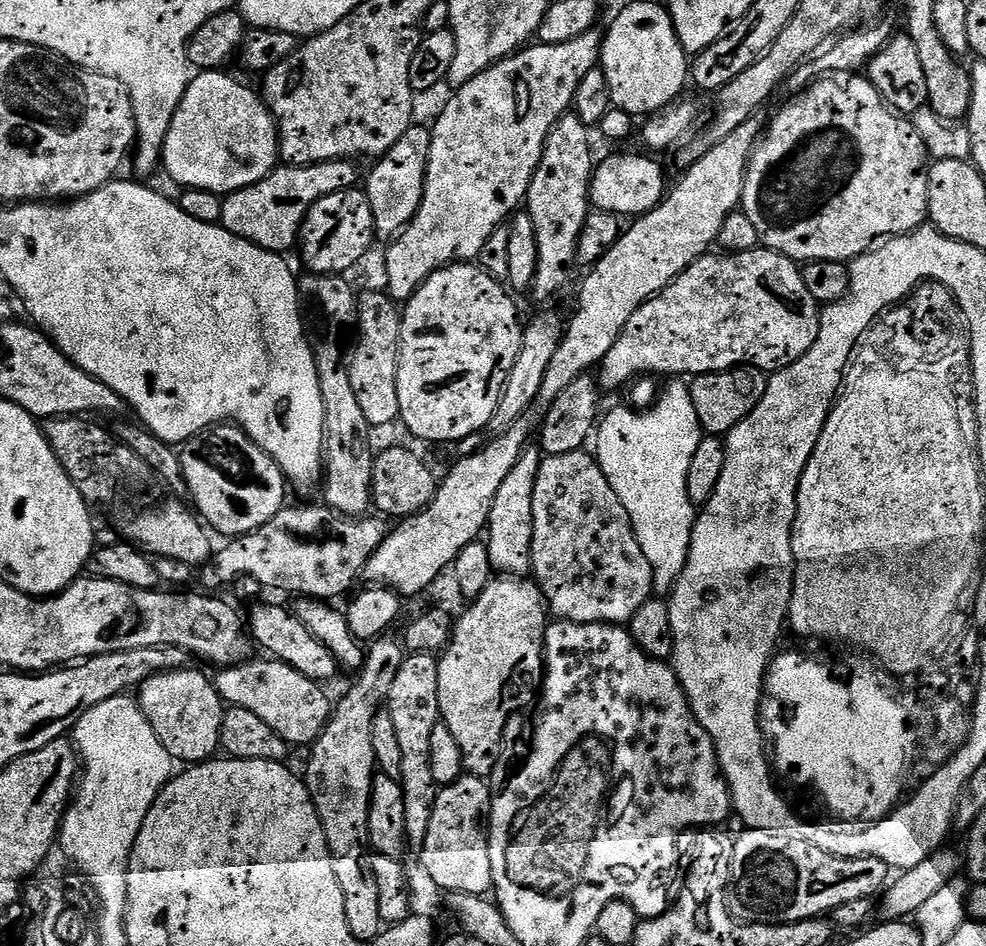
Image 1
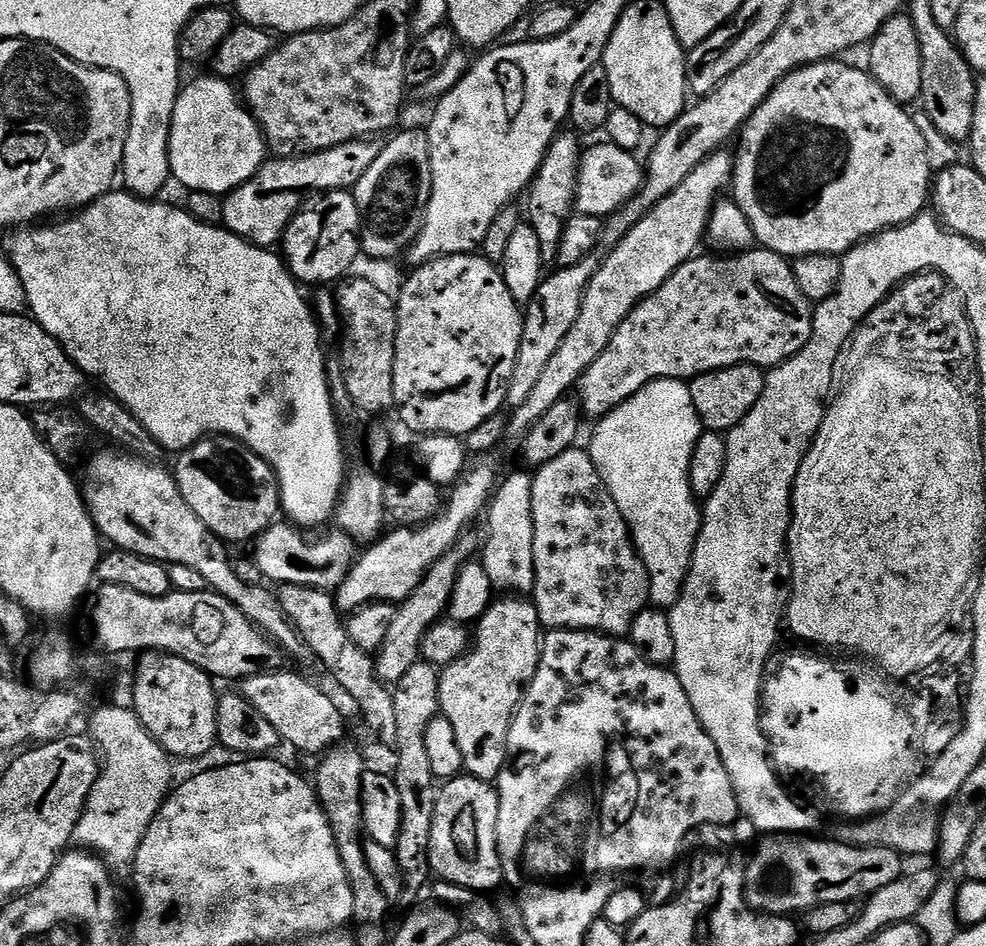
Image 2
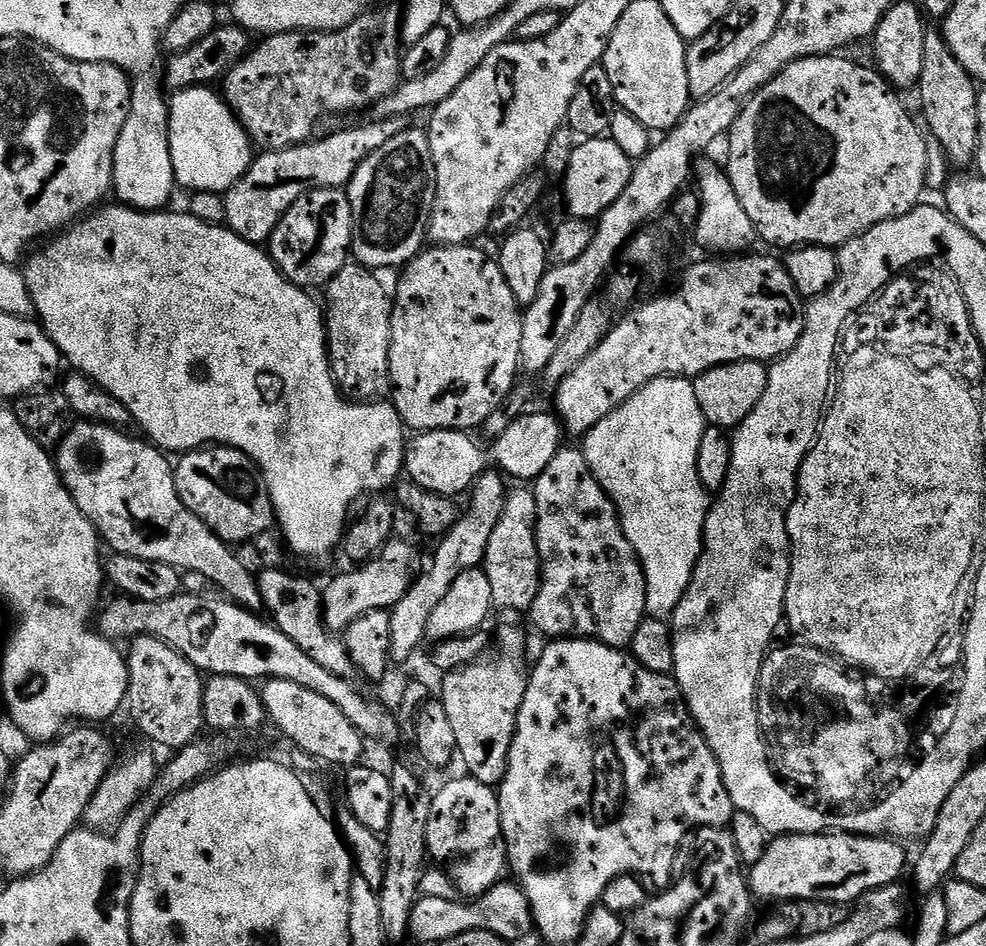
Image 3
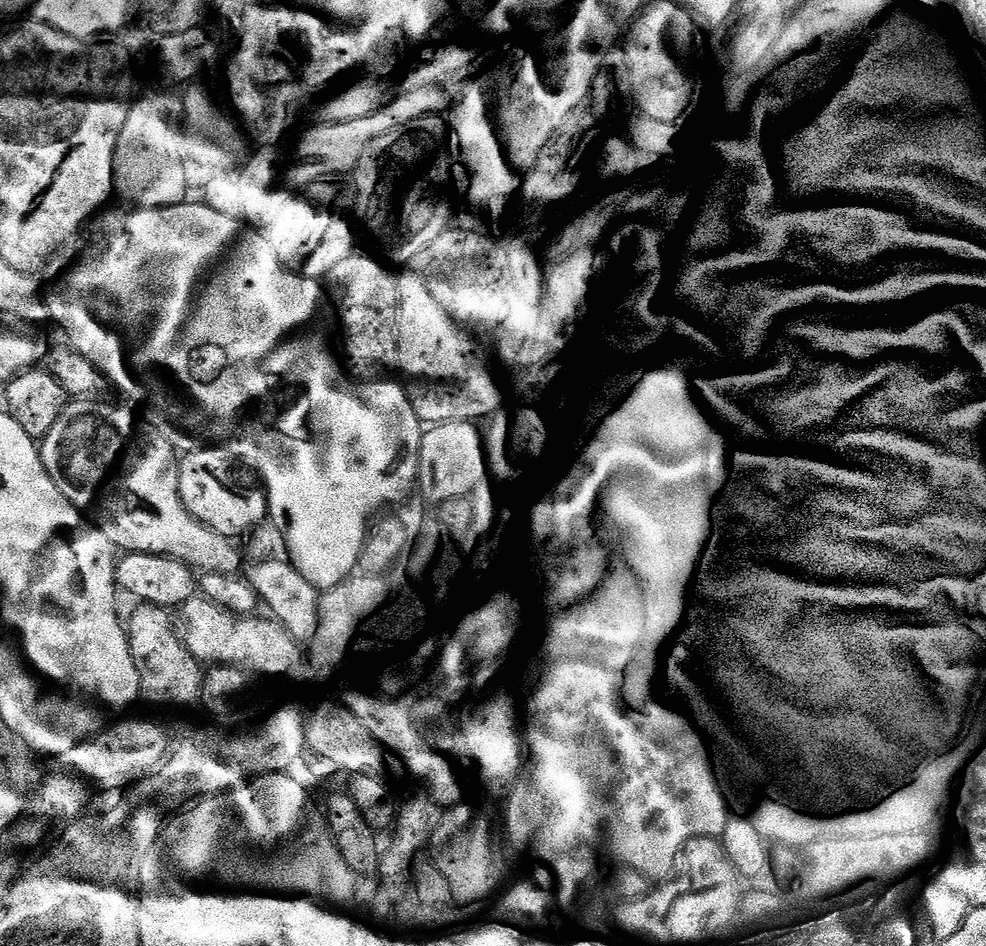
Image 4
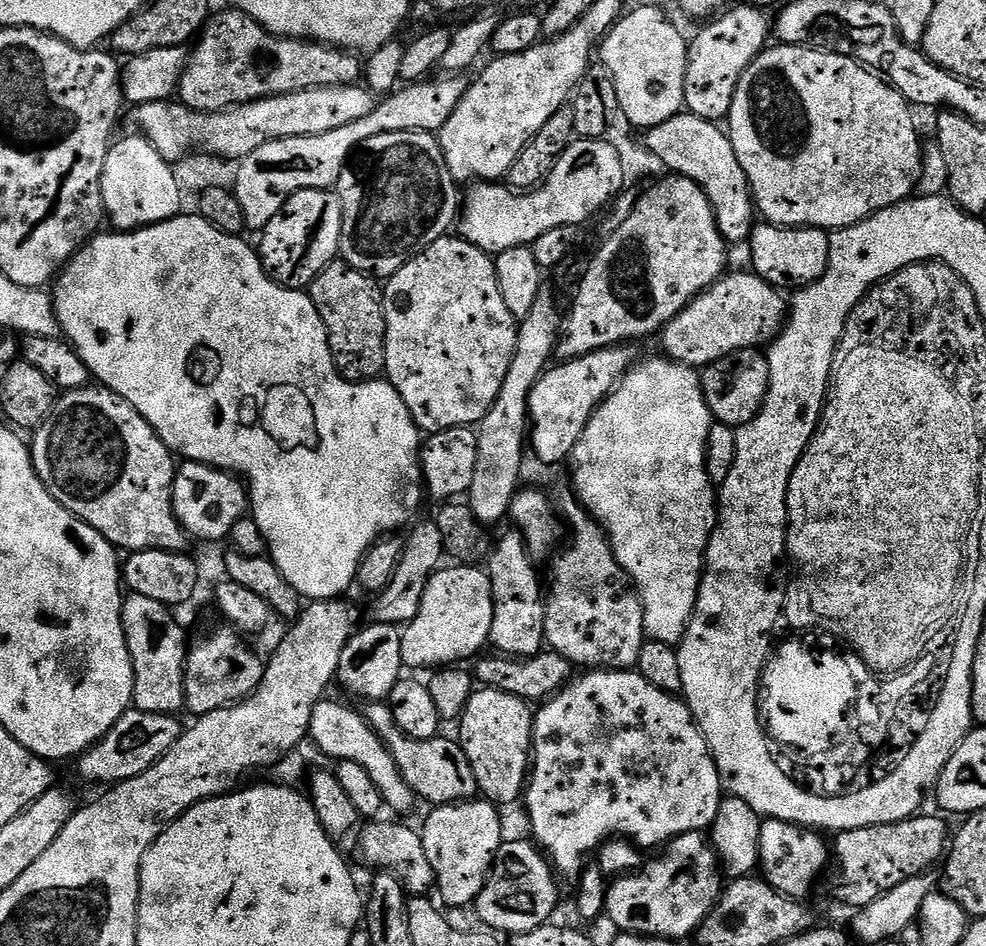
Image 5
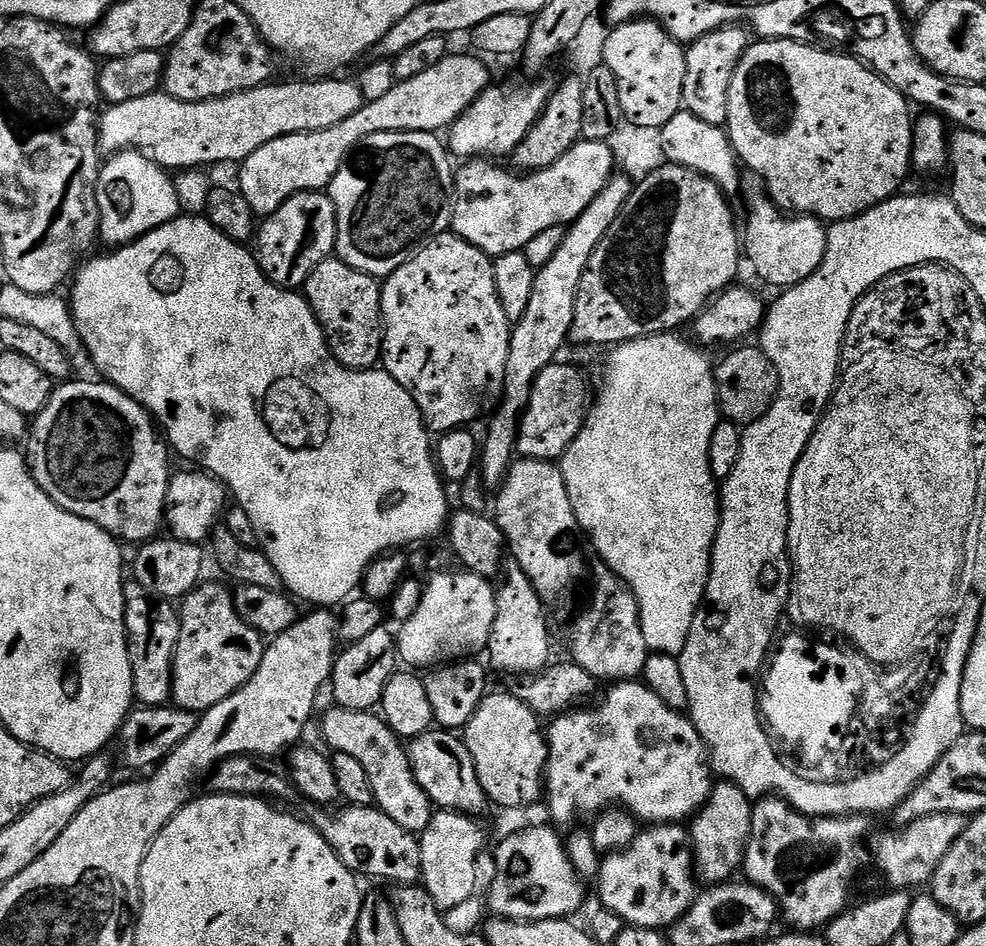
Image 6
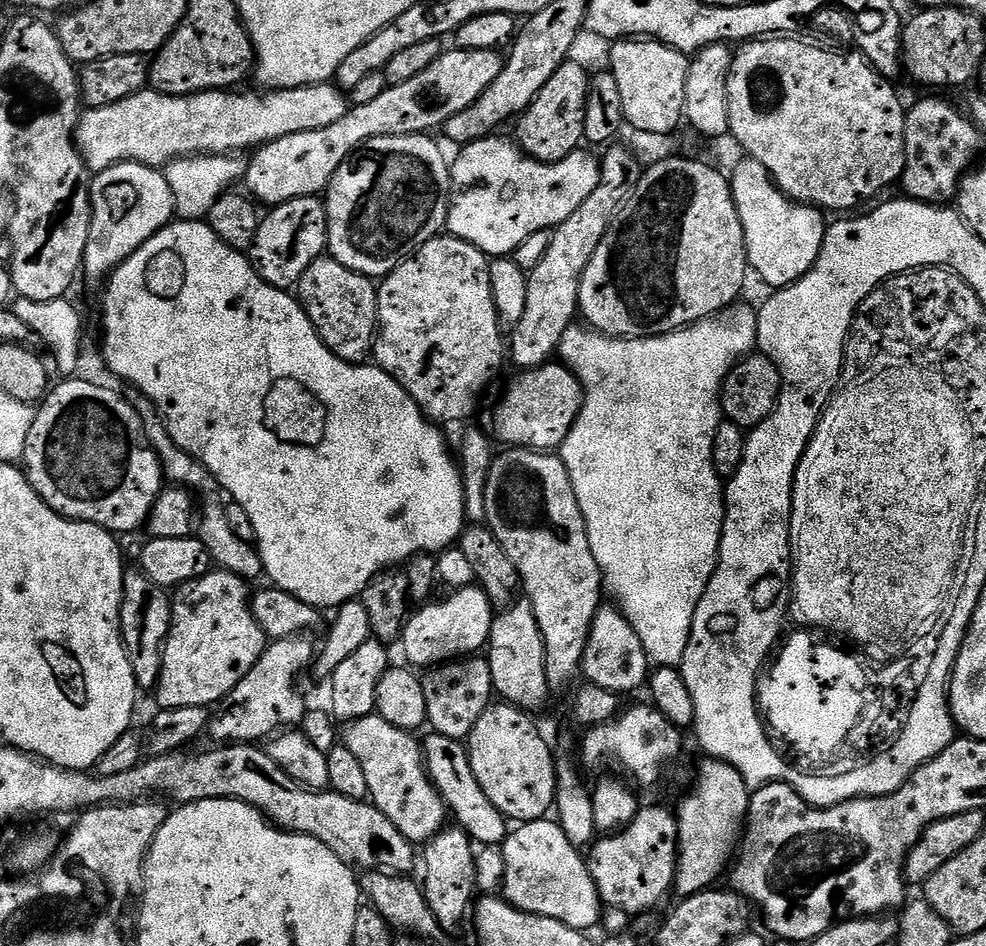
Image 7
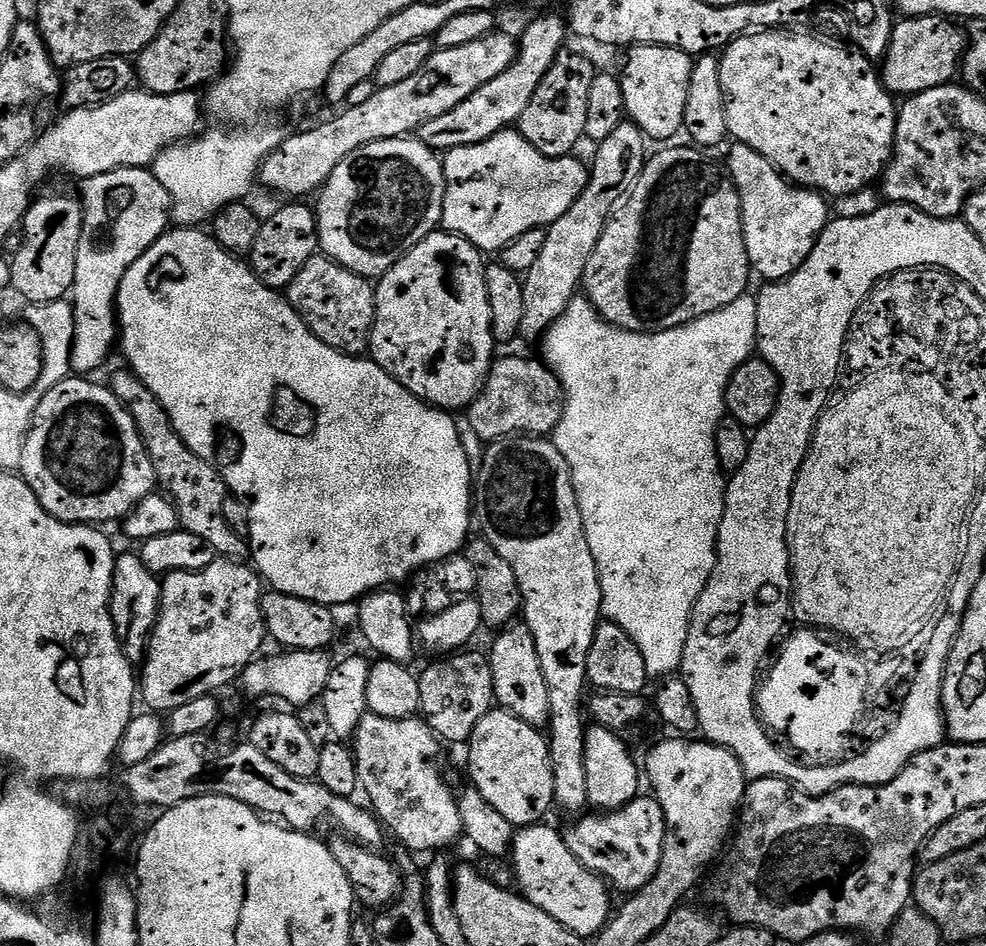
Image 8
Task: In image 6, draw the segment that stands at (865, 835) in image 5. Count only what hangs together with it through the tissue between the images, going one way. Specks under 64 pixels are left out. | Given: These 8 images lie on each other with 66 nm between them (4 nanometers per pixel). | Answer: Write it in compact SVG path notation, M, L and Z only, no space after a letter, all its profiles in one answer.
M930 814L914 822L897 827L897 832L884 832L870 844L870 860L892 890L915 890L931 881L933 874L942 866L942 858L950 851L950 846L966 830L969 817L962 814Z

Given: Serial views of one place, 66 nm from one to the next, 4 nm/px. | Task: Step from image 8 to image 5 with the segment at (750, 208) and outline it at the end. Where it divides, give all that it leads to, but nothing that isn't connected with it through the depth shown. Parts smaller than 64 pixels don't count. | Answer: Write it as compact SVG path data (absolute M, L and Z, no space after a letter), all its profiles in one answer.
M767 222L757 223L746 241L746 248L752 251L751 271L781 290L799 290L818 282L830 262L828 237L829 233L822 228L783 228Z

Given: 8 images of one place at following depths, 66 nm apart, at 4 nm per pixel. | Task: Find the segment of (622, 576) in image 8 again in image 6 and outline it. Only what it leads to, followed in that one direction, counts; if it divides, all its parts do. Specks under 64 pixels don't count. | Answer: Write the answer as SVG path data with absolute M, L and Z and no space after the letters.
M680 334L662 336L644 336L640 340L631 340L625 344L615 345L604 364L604 389L595 393L594 403L584 418L582 430L575 442L564 451L558 467L566 482L566 490L570 494L570 506L574 506L574 514L578 518L583 535L592 539L599 559L618 578L628 584L628 588L640 603L640 621L642 634L646 634L646 646L653 653L661 652L667 656L679 657L686 646L686 638L690 634L690 626L694 622L696 612L704 602L704 591L712 573L712 547L720 525L720 494L718 481L712 477L710 470L710 438L714 438L714 430L722 419L720 406L716 403L716 374L714 360L707 356L703 347L697 346L691 339L683 340Z

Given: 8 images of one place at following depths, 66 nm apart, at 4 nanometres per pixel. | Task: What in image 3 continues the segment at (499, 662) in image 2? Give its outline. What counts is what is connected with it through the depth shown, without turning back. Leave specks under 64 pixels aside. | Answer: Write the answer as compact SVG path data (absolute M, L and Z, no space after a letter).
M504 624L494 632L494 640L500 643L500 653L493 660L481 659L479 662L466 664L456 671L451 671L443 677L444 693L442 699L446 706L446 714L450 714L450 723L454 726L456 751L459 759L464 759L467 775L483 784L499 785L508 770L508 755L512 750L512 743L508 736L512 733L512 712L516 712L516 704L520 701L520 692L528 689L529 673L524 672L524 632L516 624Z

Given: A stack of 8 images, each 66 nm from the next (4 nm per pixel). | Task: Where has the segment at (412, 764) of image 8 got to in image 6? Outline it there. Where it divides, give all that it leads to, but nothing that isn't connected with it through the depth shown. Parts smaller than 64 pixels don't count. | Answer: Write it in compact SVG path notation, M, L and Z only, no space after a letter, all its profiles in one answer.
M332 706L322 716L325 740L332 752L351 754L356 761L362 762L366 774L370 777L370 786L374 786L375 807L381 808L402 830L407 832L425 832L434 815L432 799L418 786L414 778L412 763L408 757L405 741L390 730L390 726L375 711L359 712Z

